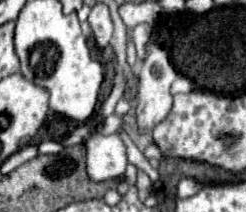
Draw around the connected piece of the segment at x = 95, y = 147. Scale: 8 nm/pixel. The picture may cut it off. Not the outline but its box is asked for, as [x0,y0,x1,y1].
[86,133,126,183]

